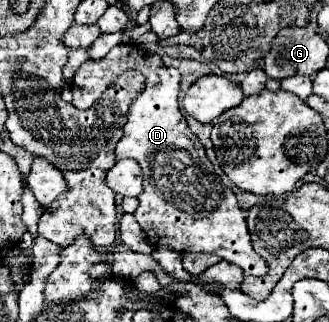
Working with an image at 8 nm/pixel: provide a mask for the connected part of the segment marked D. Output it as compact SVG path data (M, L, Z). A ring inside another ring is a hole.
M119 45L109 51L109 55L101 61L85 61L71 83L73 89L73 105L81 110L90 108L98 100L103 92L113 83L117 75L121 75L127 69L139 69L147 77L145 91L133 101L129 109L129 121L125 125L125 137L117 143L117 157L131 157L141 165L143 171L143 191L137 197L139 207L135 209L135 219L145 231L151 245L169 247L179 253L215 253L221 259L239 265L249 275L265 275L269 271L267 263L253 251L247 223L245 223L245 211L239 209L235 193L221 183L221 179L215 175L211 161L205 155L205 147L197 139L197 135L191 133L183 113L179 111L177 95L179 95L179 81L181 73L173 67L165 67L159 55L147 55L141 49L133 45Z

